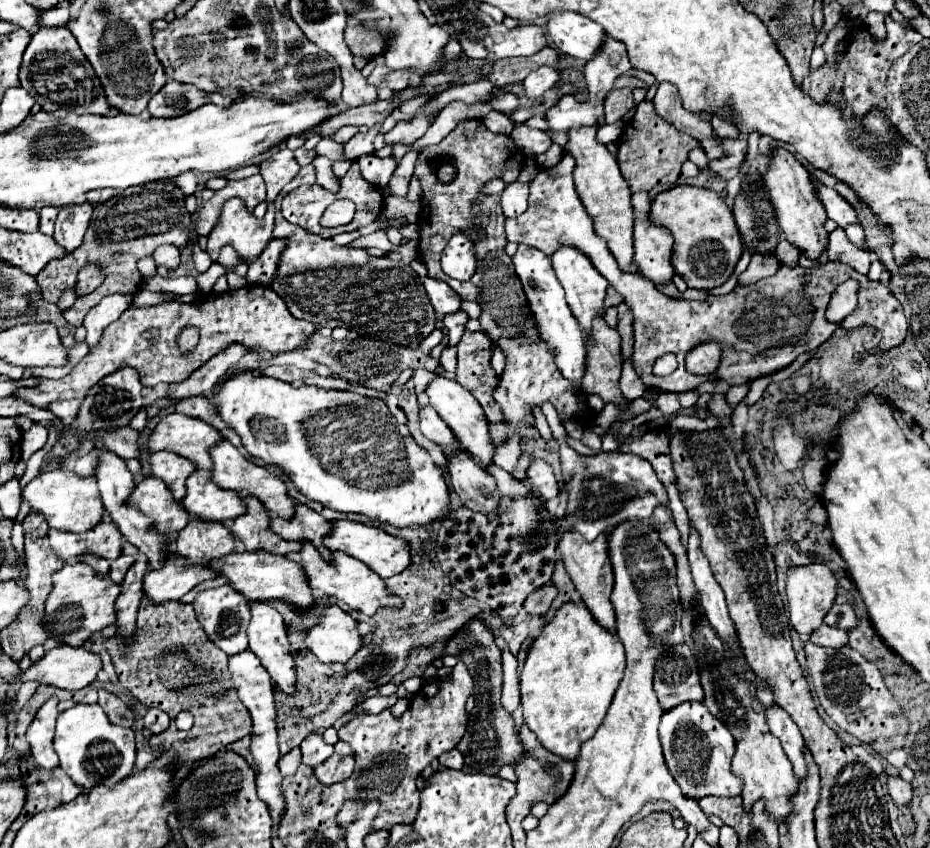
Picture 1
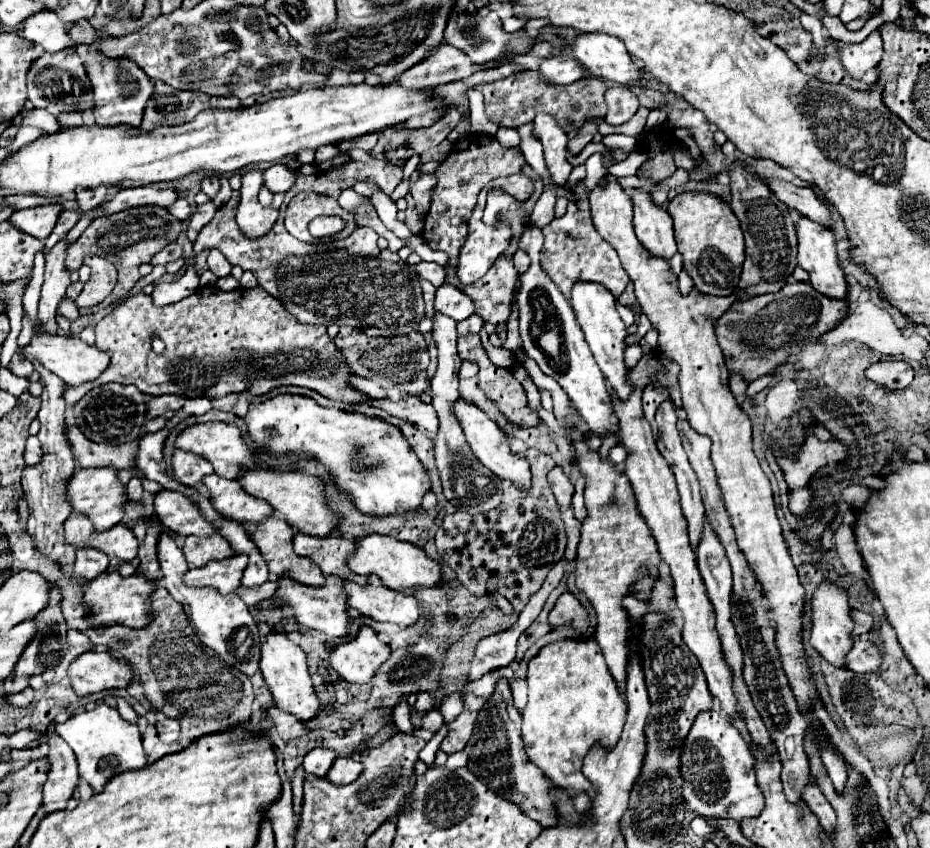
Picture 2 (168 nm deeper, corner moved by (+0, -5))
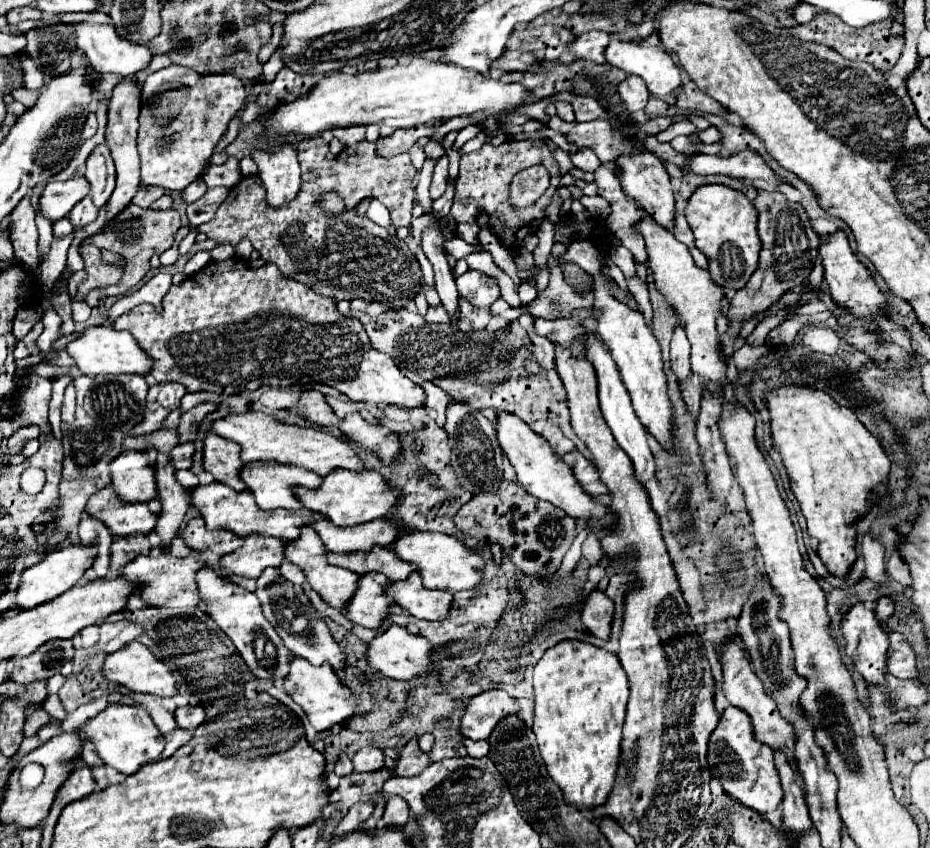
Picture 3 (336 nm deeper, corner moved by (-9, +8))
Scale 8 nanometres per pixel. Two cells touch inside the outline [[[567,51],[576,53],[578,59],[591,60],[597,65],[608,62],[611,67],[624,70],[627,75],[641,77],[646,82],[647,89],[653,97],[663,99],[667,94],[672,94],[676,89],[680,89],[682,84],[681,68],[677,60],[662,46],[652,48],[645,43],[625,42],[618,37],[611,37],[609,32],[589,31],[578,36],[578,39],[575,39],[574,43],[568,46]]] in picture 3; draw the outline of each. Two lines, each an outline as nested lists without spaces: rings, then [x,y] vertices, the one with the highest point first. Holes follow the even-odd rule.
[[[589,31],[586,34],[578,36],[574,43],[568,46],[567,51],[572,51],[578,55],[578,59],[591,60],[597,65],[605,64],[605,49],[611,41],[611,33]]]
[[[611,37],[607,49],[605,49],[606,62],[611,67],[624,70],[627,75],[635,75],[641,77],[646,82],[647,89],[650,95],[663,99],[667,94],[672,94],[676,89],[681,87],[682,75],[680,74],[681,68],[673,55],[666,51],[664,47],[652,48],[645,43],[636,41],[623,41],[618,37]]]

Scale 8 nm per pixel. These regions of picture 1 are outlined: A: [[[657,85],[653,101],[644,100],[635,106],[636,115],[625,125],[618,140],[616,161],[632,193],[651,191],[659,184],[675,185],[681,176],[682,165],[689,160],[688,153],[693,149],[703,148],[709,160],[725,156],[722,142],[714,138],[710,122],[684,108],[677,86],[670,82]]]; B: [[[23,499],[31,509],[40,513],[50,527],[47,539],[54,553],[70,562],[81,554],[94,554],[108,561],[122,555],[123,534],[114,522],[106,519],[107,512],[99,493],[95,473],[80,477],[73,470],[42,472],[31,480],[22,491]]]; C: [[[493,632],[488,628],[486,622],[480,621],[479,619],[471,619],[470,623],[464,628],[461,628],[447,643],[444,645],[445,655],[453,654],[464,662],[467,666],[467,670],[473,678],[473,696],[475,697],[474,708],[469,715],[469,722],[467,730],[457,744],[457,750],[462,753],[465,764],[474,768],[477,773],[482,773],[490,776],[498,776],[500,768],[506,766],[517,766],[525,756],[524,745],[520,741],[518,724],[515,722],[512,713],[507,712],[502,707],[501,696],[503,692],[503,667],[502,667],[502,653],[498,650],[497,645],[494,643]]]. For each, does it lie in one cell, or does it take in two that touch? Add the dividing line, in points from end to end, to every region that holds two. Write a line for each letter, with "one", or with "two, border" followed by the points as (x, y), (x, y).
A: two, border (653, 101), (655, 111), (658, 114), (676, 129), (694, 137), (701, 147)
B: two, border (106, 519), (81, 533), (74, 533), (66, 529), (50, 529)
C: one

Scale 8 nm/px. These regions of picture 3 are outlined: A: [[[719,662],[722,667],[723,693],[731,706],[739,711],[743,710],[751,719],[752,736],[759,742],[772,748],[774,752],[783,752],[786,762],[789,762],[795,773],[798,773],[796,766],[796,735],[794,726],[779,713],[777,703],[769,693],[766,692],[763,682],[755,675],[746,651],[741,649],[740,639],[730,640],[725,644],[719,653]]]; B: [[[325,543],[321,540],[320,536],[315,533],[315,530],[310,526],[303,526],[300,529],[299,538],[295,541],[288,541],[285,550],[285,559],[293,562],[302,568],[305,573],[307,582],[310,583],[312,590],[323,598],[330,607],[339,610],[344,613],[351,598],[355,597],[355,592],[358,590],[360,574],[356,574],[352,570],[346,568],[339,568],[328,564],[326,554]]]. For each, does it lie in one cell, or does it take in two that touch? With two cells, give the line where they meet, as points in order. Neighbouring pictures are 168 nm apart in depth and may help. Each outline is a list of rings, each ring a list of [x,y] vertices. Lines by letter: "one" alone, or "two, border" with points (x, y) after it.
A: one
B: one

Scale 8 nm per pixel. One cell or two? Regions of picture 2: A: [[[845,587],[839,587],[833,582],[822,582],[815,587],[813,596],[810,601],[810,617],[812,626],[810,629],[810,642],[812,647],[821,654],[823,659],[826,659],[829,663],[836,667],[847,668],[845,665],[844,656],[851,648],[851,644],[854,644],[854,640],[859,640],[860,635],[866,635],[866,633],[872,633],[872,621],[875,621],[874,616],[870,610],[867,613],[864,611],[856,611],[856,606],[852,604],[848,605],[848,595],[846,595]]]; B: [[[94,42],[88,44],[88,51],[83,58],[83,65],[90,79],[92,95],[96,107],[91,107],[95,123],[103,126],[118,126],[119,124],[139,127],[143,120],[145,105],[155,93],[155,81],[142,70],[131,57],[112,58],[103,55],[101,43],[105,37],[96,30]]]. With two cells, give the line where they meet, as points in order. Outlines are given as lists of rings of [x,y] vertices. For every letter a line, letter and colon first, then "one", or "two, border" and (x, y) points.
A: two, border (852, 605), (849, 610), (849, 617), (853, 623), (850, 634), (855, 639)
B: one

